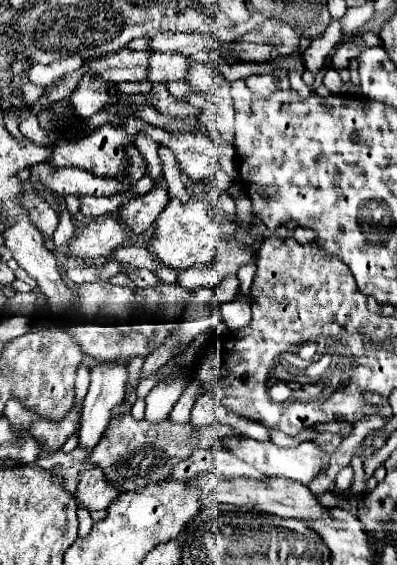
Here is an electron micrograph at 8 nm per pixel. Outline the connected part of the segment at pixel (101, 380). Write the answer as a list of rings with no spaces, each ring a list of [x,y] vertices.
[[[101,364],[91,370],[91,386],[83,402],[83,416],[79,422],[79,446],[93,450],[105,432],[113,408],[123,404],[127,384],[127,366]]]

